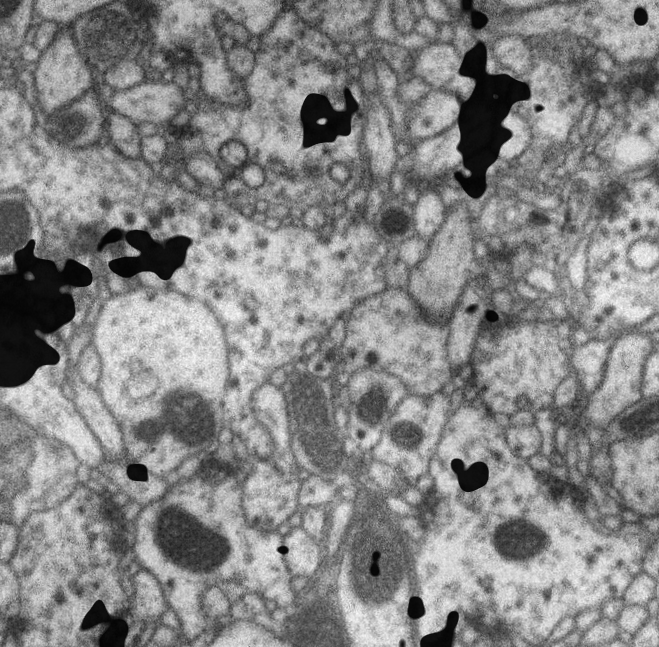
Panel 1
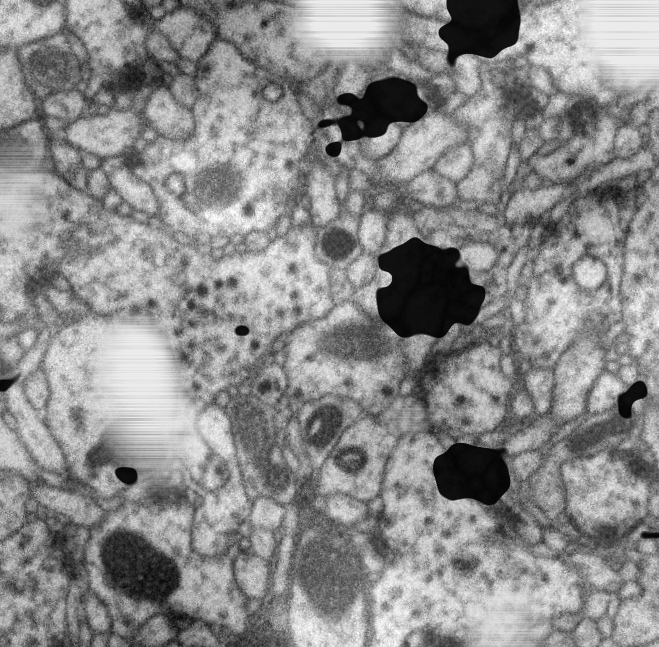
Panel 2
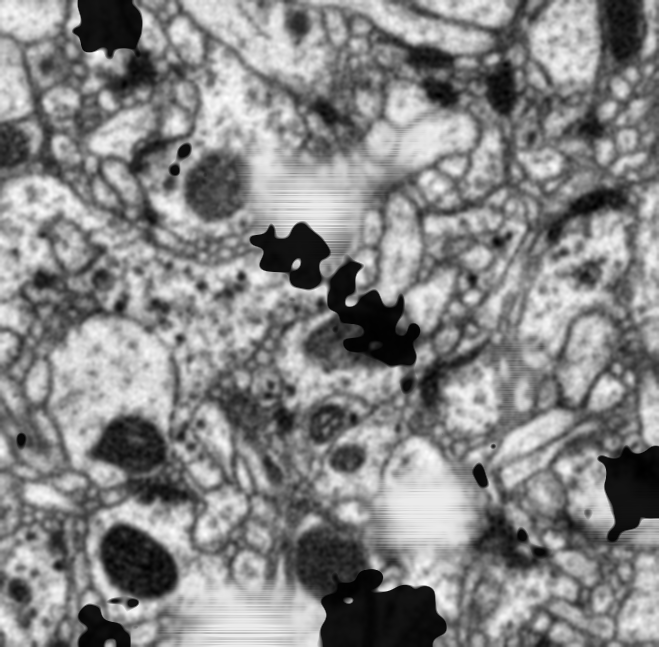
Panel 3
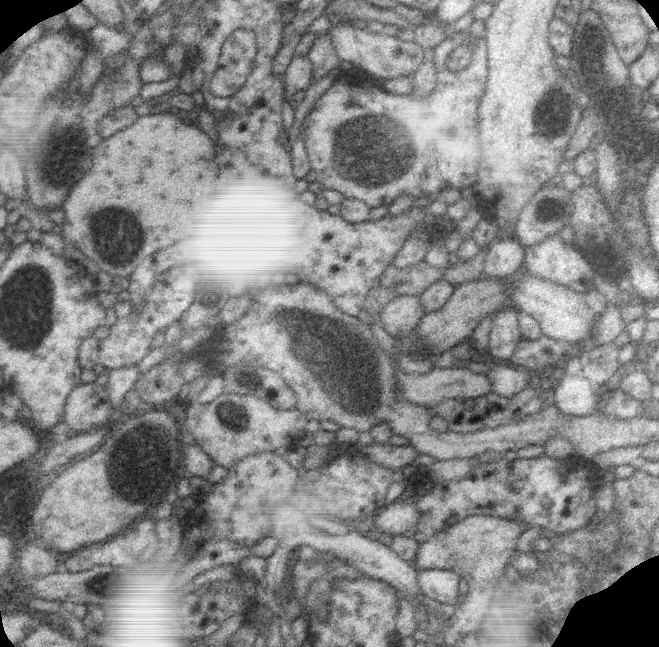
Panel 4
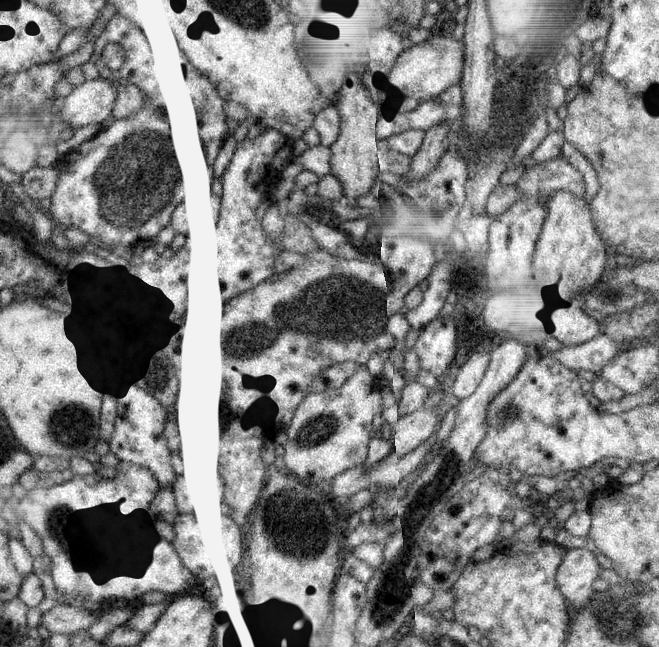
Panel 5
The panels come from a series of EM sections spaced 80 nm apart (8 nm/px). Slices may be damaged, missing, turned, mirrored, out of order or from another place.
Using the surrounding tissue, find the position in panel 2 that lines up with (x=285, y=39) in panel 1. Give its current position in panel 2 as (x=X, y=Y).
(x=226, y=65)

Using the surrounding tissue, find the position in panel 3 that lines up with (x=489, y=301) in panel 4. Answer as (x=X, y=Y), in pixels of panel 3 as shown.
(x=406, y=182)

